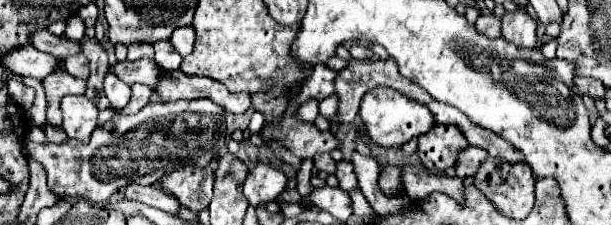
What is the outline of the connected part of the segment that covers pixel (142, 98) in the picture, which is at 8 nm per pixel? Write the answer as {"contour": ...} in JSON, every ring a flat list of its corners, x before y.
{"contour":[[132,85,132,99,130,103,122,109,124,115,134,115,138,113,146,103,150,103,152,97,152,89,148,85]]}

